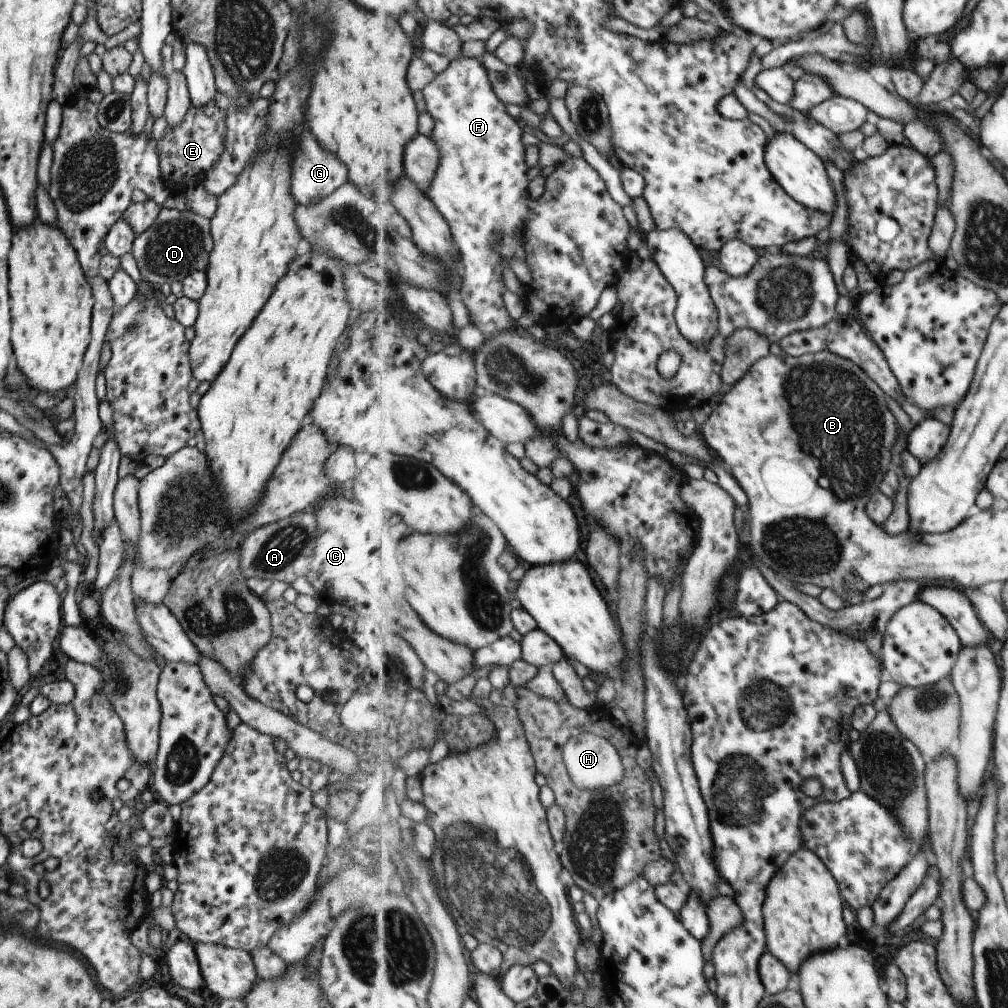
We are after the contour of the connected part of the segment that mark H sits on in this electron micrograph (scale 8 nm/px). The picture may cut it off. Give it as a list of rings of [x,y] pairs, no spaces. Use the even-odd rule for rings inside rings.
[[[587,731],[573,736],[564,746],[564,761],[572,781],[585,789],[599,789],[619,784],[624,779],[626,771],[617,747],[605,737]]]

